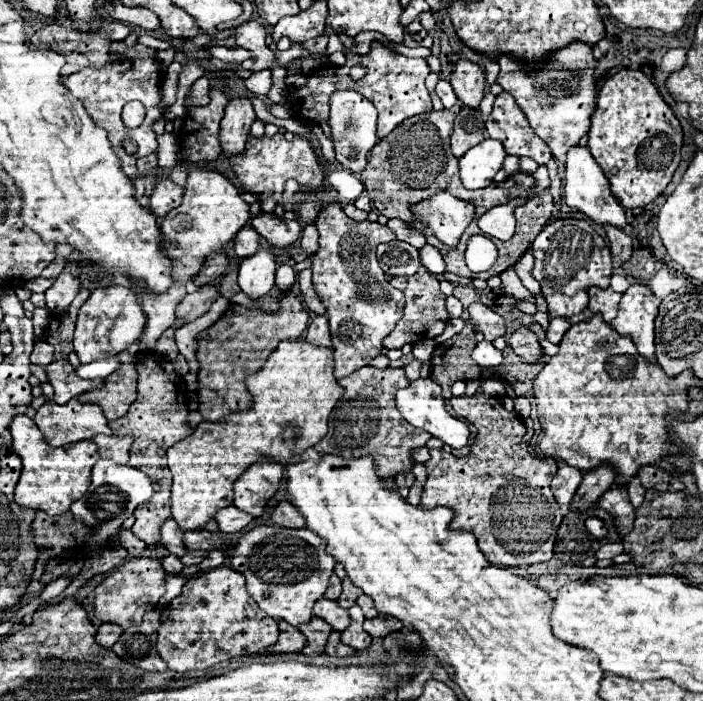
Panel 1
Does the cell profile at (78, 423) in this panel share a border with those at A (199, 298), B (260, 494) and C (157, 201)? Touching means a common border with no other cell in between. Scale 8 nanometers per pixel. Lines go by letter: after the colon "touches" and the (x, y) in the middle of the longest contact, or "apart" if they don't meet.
A: apart
B: apart
C: apart

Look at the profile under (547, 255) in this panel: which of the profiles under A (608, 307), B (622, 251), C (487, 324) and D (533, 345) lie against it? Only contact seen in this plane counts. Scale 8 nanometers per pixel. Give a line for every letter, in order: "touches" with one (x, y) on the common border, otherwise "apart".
A: touches (594, 286)
B: touches (609, 251)
C: apart
D: apart

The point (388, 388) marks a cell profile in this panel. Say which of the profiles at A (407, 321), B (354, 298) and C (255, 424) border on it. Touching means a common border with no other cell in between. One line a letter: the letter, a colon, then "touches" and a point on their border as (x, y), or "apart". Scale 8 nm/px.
A: apart
B: touches (353, 372)
C: touches (330, 413)

